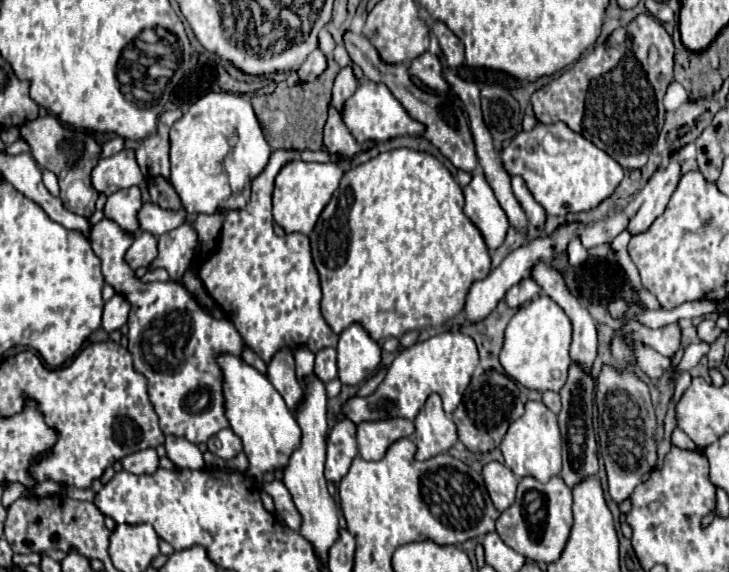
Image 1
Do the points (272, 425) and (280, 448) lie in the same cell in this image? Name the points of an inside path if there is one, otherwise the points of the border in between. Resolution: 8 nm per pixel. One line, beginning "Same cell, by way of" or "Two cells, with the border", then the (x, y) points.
Same cell, by way of (279, 433)

